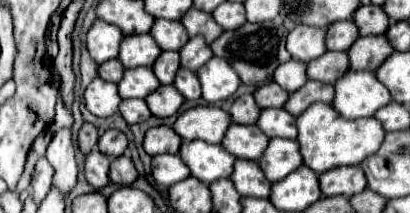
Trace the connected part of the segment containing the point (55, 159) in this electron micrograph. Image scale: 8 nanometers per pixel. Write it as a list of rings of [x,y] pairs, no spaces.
[[[63,129],[51,139],[47,147],[47,159],[55,171],[53,187],[67,195],[77,185],[77,161],[71,129]]]

